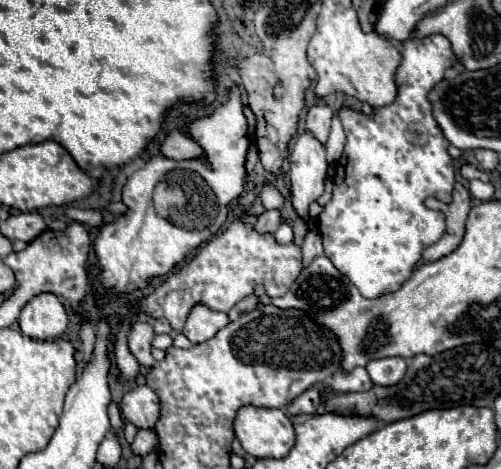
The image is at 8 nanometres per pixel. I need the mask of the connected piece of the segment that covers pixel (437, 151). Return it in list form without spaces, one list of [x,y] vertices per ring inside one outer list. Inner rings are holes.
[[[443,35],[409,39],[403,45],[403,63],[395,79],[399,85],[395,103],[373,109],[373,117],[351,109],[341,109],[347,143],[341,159],[335,163],[333,199],[325,205],[323,213],[317,217],[317,223],[323,237],[325,255],[345,277],[349,277],[361,295],[369,299],[395,291],[421,259],[421,249],[437,243],[437,239],[441,239],[445,233],[445,215],[441,211],[427,209],[425,199],[435,197],[441,203],[451,203],[455,171],[453,159],[449,153],[445,153],[447,139],[441,135],[441,129],[431,115],[427,93],[443,79],[443,71],[451,65],[455,65],[455,55],[451,51],[451,43]]]

